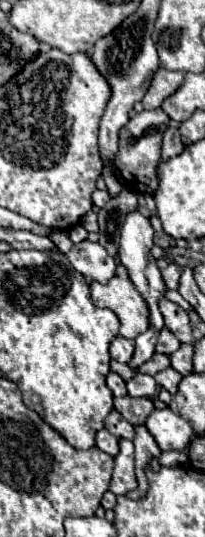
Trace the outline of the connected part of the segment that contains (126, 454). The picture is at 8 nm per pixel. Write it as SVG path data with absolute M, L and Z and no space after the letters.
M120 439L120 453L114 457L114 473L110 481L110 491L114 495L126 495L128 491L136 489L136 475L134 475L134 445L128 439Z

